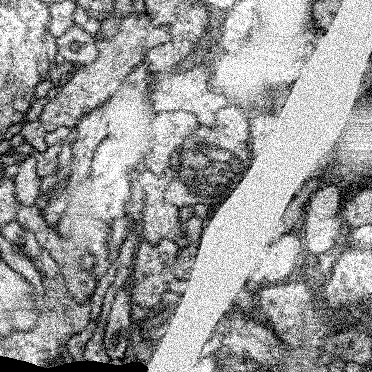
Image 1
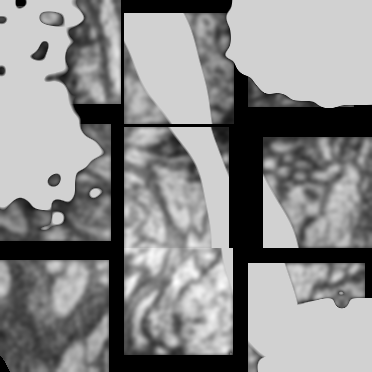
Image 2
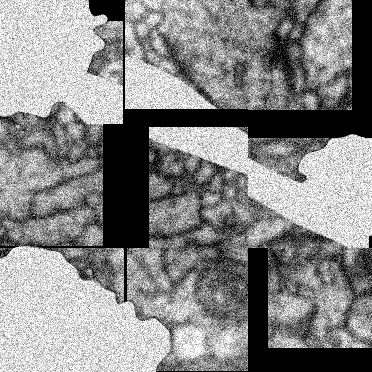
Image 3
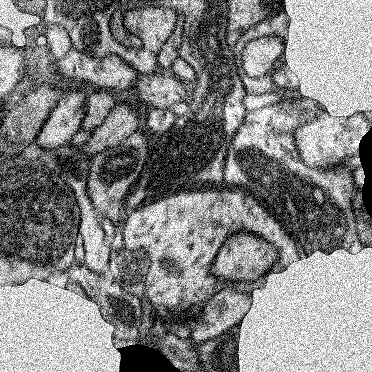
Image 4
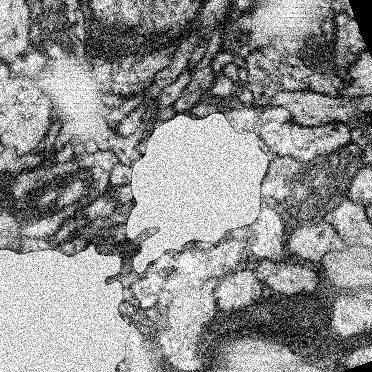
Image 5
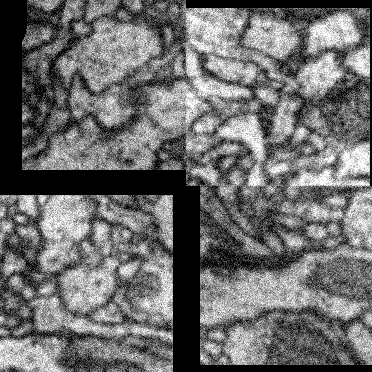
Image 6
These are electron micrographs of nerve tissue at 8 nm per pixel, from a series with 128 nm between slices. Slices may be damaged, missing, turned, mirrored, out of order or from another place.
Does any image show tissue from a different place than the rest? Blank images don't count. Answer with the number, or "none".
4

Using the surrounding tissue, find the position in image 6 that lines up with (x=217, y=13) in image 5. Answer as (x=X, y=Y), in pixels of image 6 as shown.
(x=326, y=299)

